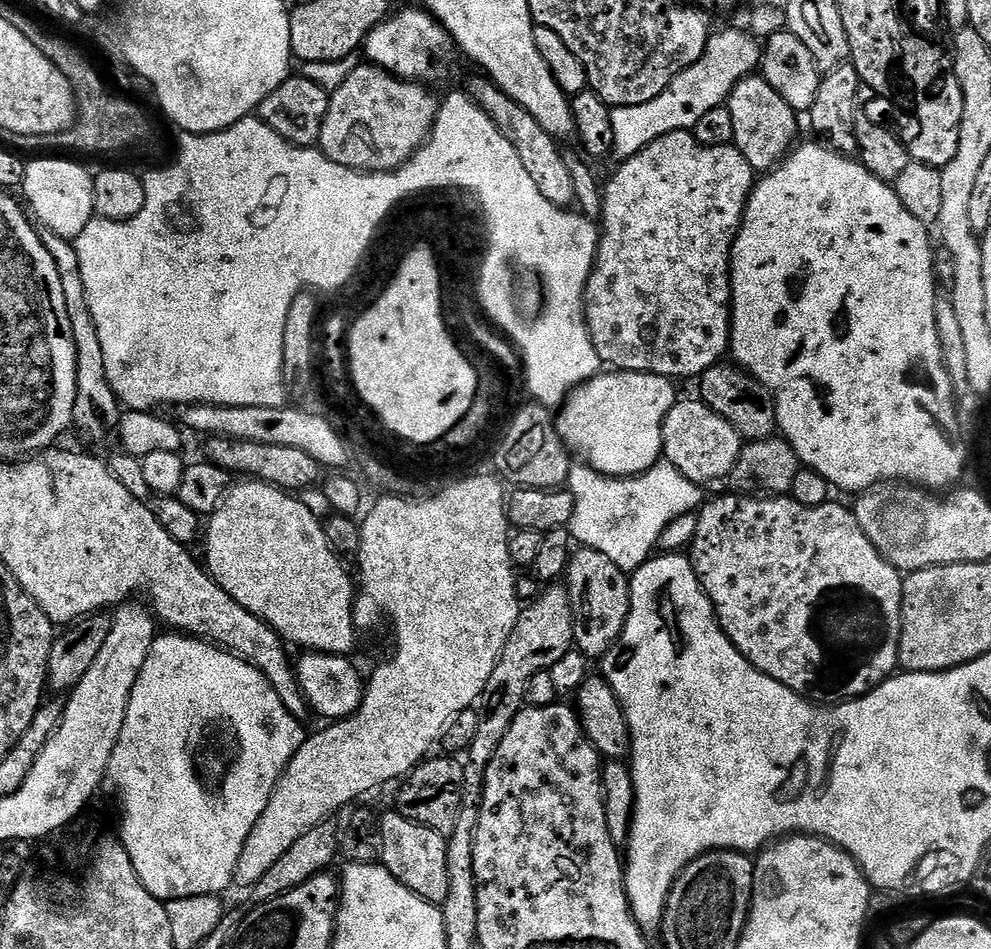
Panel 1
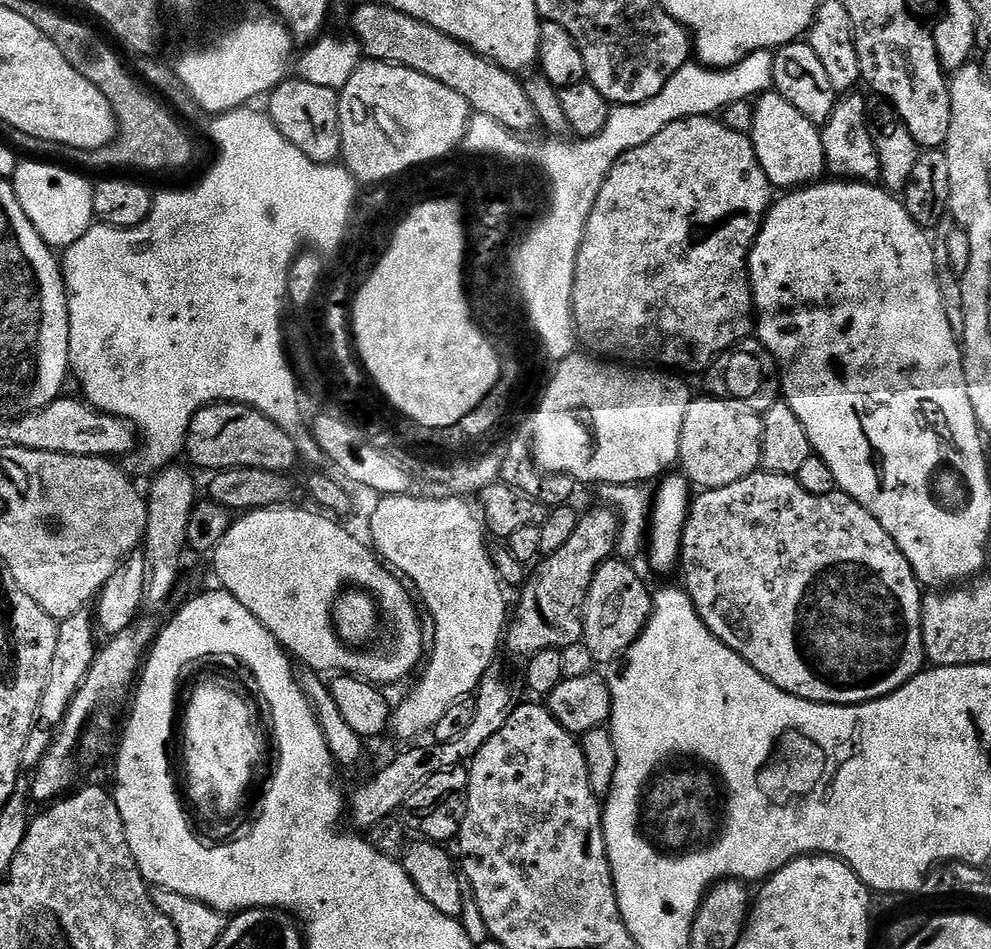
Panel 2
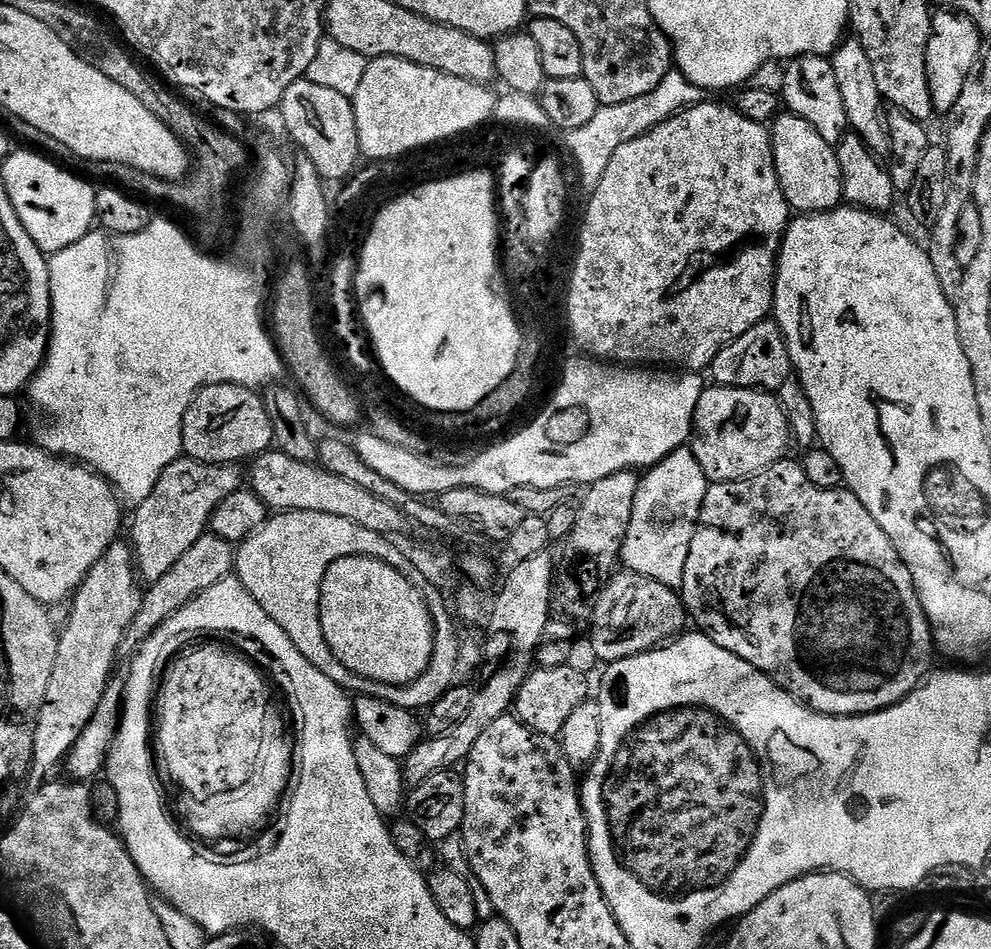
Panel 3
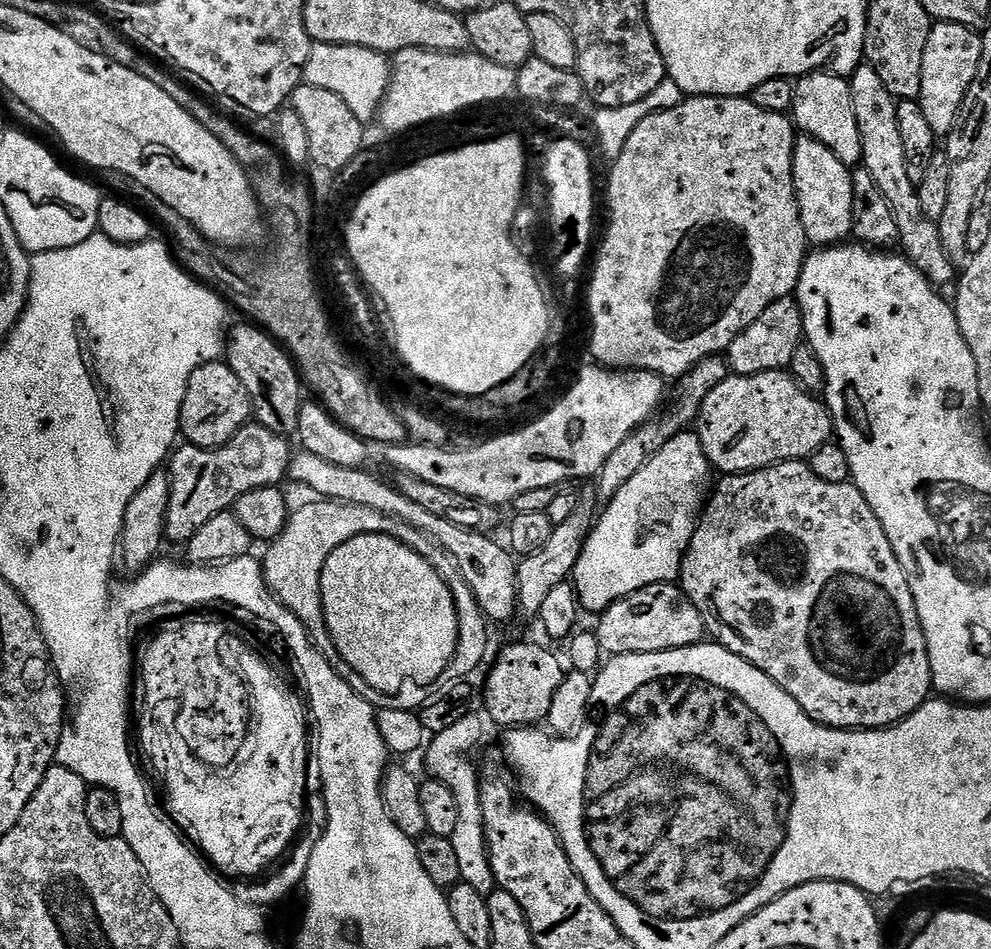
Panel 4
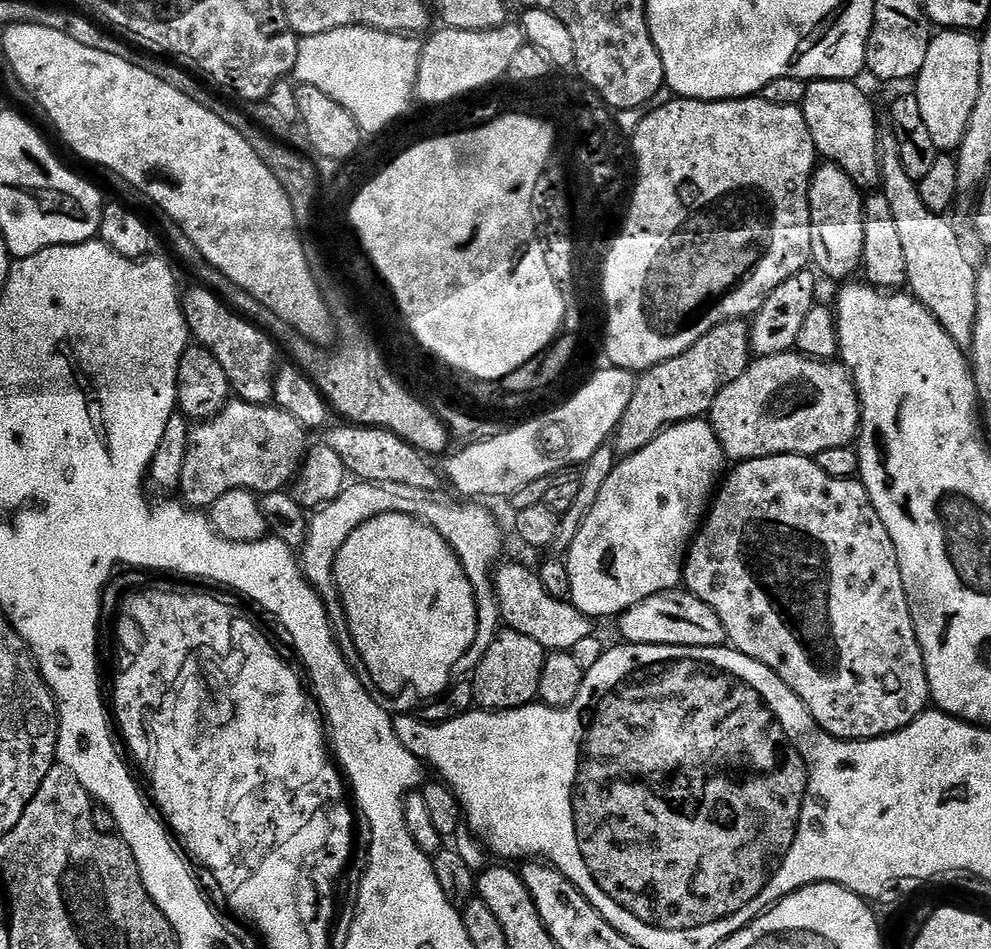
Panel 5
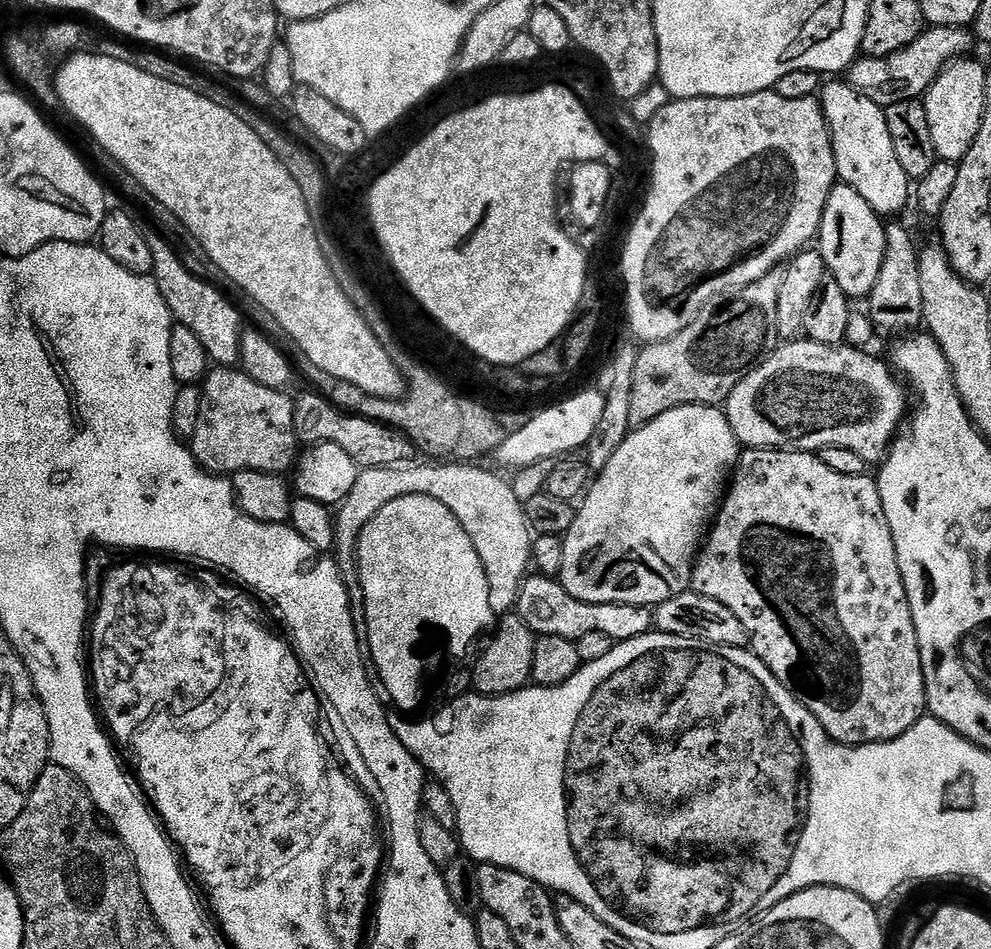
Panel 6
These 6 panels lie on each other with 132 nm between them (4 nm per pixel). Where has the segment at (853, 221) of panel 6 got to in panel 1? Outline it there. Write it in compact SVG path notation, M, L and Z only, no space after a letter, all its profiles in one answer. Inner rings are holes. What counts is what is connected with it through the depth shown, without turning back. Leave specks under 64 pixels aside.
M751 74L738 81L728 96L726 106L730 110L730 118L734 118L732 143L746 158L746 162L750 162L753 172L763 174L772 171L781 160L787 157L797 143L796 131L800 128L799 122L796 121L799 120L798 114L789 106L786 98L782 98L782 94L778 94L778 90L774 90L774 86L766 83L763 75Z

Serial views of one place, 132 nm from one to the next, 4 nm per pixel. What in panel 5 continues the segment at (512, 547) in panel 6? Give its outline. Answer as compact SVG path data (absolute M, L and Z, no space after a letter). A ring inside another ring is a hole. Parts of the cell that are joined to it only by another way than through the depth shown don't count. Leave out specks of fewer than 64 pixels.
M367 482L349 483L338 494L338 498L334 498L329 504L322 505L318 510L313 511L310 516L308 525L308 537L302 549L302 567L304 576L311 584L314 591L320 595L320 601L324 604L324 609L328 612L328 621L332 623L332 632L336 635L338 646L342 650L344 657L348 659L351 668L356 669L356 677L364 684L370 682L370 670L364 668L362 658L358 654L358 650L354 646L354 638L348 629L346 622L346 614L344 607L340 601L340 595L336 589L336 579L334 578L334 562L338 558L338 550L342 550L346 538L350 538L350 534L354 534L354 530L358 530L358 526L362 526L362 522L366 522L370 518L374 518L378 514L406 514L413 516L425 522L434 522L434 527L438 530L438 534L442 534L442 538L446 538L446 542L454 550L456 557L461 560L466 570L466 578L470 578L470 586L474 586L474 598L478 606L478 634L474 638L474 642L470 646L470 650L466 650L466 654L462 654L461 660L454 666L453 675L458 678L464 678L475 672L478 662L482 662L482 658L486 654L486 650L490 650L490 642L494 642L496 633L501 631L502 621L500 618L500 607L498 606L498 598L496 597L496 581L494 579L494 569L497 567L498 561L501 559L500 551L504 548L504 536L500 533L500 528L496 525L496 520L483 508L480 502L460 502L464 504L447 504L444 500L432 500L429 493L417 492L415 488L403 489L399 486L389 486L386 484L370 484Z

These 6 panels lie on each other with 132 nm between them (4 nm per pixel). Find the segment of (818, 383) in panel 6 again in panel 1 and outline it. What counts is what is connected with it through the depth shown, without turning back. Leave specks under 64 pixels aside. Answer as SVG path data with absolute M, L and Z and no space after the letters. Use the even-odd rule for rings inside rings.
M699 398L693 400L677 399L670 414L666 414L666 422L662 426L662 456L672 464L690 482L701 486L709 486L715 480L723 481L733 470L740 457L742 437L722 414L710 410Z

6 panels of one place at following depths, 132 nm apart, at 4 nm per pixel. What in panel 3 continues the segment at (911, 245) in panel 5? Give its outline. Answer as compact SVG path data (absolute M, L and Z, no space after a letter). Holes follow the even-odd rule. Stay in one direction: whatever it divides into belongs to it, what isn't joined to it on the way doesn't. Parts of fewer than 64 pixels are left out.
M848 38L830 57L834 66L834 75L838 77L838 88L842 90L842 102L846 105L848 127L855 135L870 146L870 150L877 156L884 158L892 151L890 134L886 123L886 101L878 90L878 82L874 79L874 65L862 50L862 42L855 38Z

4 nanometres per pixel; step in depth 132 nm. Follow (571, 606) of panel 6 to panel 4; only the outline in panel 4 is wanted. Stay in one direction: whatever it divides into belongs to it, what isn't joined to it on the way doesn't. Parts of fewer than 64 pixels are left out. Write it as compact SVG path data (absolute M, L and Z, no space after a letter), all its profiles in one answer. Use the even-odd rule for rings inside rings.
M300 450L293 455L292 464L288 468L288 476L296 484L301 484L304 488L316 492L317 497L325 500L341 500L344 504L358 504L360 506L370 506L370 510L378 510L382 514L390 514L394 518L404 520L410 526L414 526L418 530L422 530L427 536L431 536L437 544L441 544L447 552L452 555L454 562L458 566L458 570L462 574L462 578L466 578L466 582L470 585L470 590L474 590L474 598L478 598L478 606L484 612L489 621L504 624L513 615L518 612L518 586L516 585L516 565L513 553L509 551L503 543L492 540L491 535L482 532L469 532L467 528L459 528L454 526L454 522L446 522L446 518L438 518L438 514L430 514L430 510L422 510L422 506L418 506L414 502L410 502L410 498L406 498L406 494L400 492L399 487L383 484L374 473L368 472L364 468L351 468L350 466L334 466L334 462L326 462L326 458L318 458L318 454L310 454L309 452Z

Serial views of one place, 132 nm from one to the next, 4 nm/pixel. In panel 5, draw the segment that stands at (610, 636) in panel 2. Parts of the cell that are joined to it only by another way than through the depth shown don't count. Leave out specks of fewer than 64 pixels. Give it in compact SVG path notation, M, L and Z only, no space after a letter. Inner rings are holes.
M673 590L654 594L618 617L620 632L629 644L661 644L662 646L686 646L687 648L719 648L728 639L722 626L722 618L687 590Z

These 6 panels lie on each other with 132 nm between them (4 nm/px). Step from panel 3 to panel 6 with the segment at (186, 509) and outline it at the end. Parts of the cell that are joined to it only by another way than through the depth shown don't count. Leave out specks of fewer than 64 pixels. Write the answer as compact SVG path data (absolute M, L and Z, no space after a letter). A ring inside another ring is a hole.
M213 367L202 381L202 414L198 418L196 435L190 441L192 456L209 474L235 474L240 471L260 471L284 474L298 459L298 441L294 426L293 397L287 391L262 386L254 382L239 367Z

